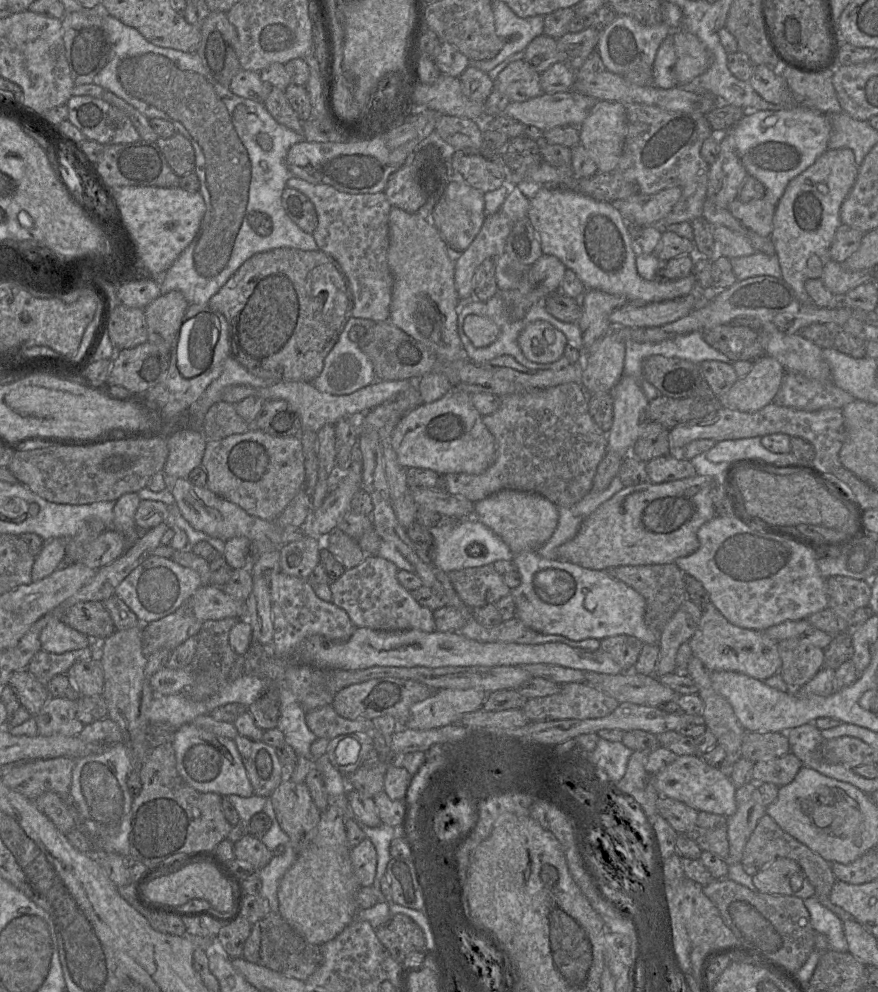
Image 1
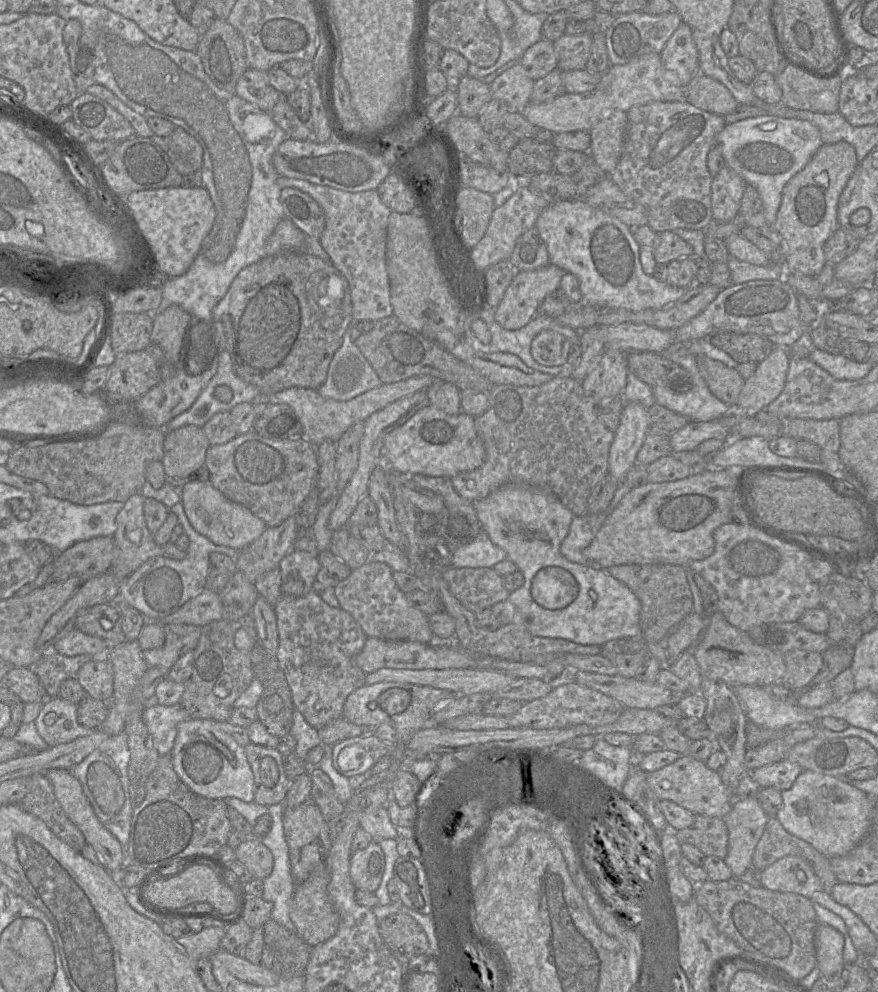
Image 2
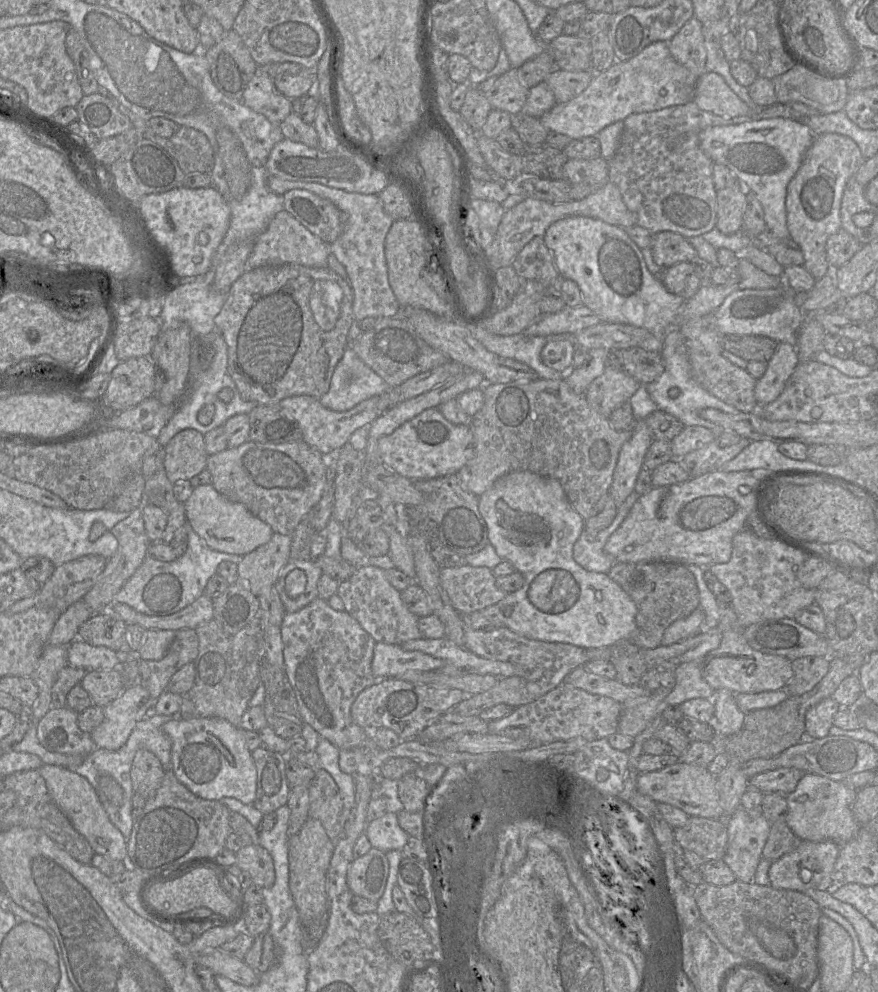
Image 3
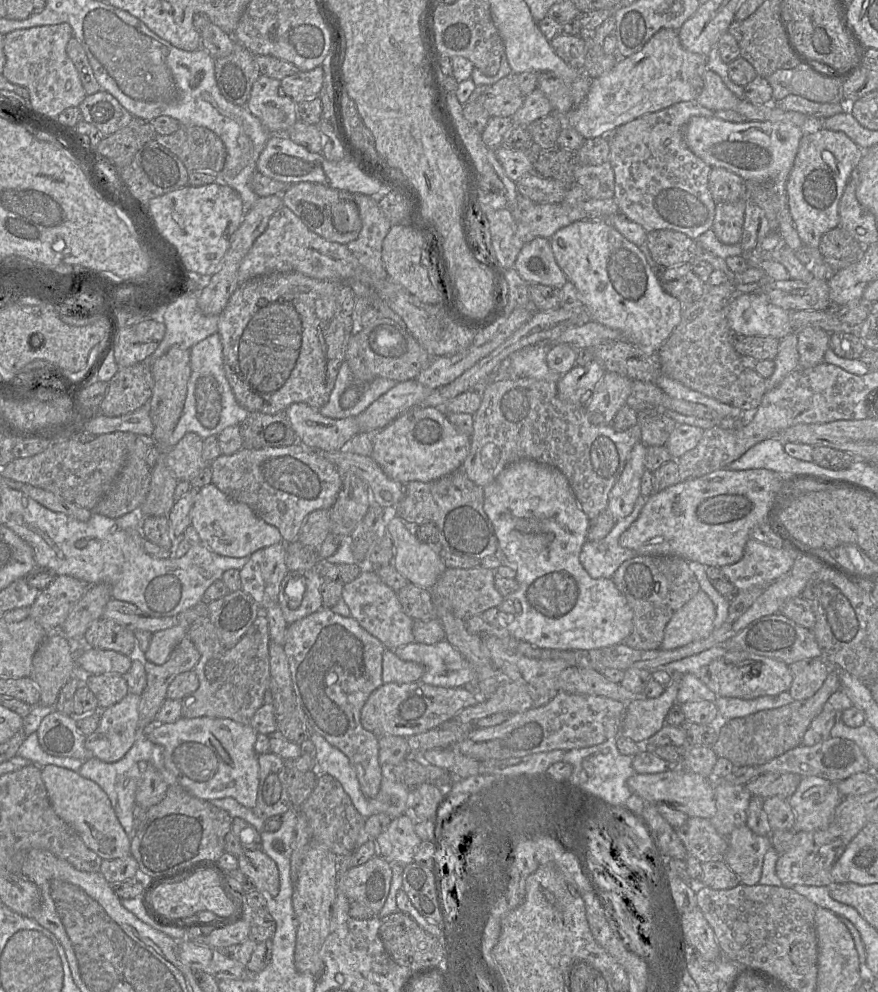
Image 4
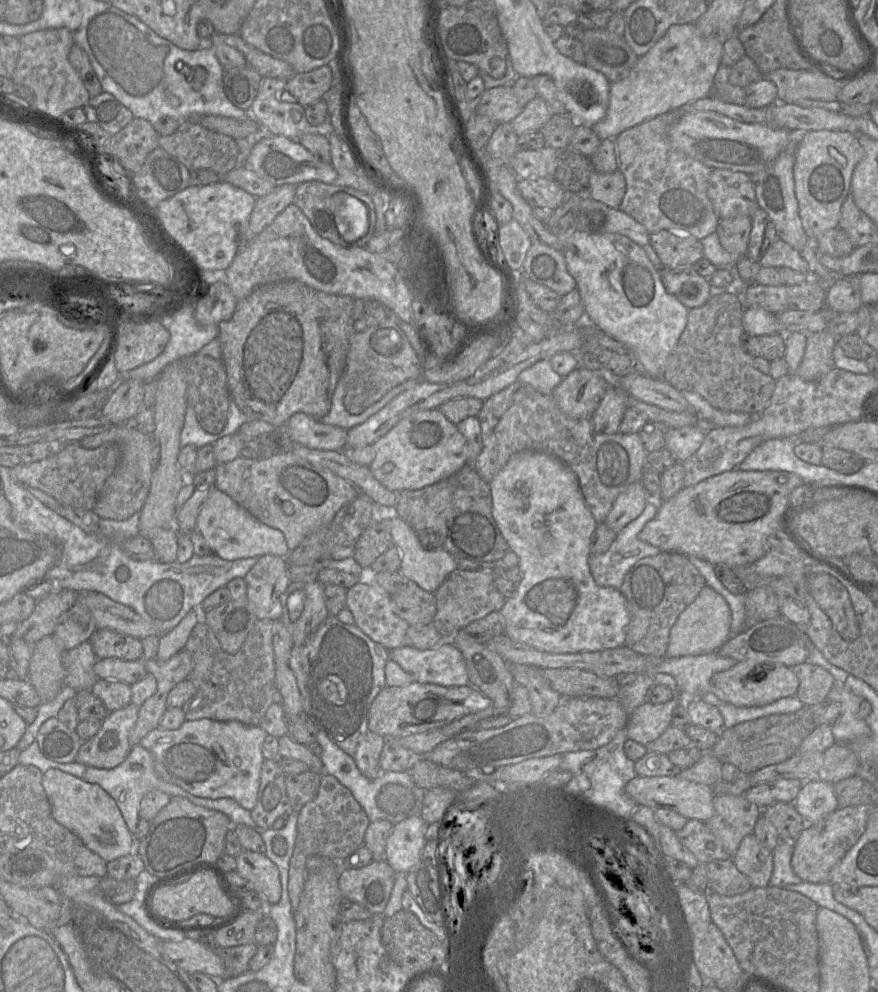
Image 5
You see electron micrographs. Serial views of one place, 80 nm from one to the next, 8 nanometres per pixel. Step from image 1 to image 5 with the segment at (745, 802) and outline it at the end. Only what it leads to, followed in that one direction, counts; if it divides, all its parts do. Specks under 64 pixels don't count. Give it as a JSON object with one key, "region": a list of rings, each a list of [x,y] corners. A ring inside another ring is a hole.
{"region":[[[754,834],[745,836],[732,860],[754,887],[766,887],[773,869],[773,851],[762,846]]]}

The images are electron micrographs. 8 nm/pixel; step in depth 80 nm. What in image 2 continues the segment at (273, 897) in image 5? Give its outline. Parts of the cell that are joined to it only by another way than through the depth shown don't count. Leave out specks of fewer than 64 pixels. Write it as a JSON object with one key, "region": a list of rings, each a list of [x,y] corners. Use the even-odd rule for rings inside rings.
{"region":[[[248,838],[235,850],[236,860],[240,862],[254,878],[264,880],[273,869],[271,851],[260,842],[260,839]]]}

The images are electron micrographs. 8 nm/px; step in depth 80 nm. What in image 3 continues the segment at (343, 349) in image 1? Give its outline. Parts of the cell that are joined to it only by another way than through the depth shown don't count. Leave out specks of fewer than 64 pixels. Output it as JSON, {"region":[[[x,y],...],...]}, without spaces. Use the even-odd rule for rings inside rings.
{"region":[[[349,345],[332,375],[328,392],[320,398],[320,402],[325,408],[343,412],[390,388]]]}

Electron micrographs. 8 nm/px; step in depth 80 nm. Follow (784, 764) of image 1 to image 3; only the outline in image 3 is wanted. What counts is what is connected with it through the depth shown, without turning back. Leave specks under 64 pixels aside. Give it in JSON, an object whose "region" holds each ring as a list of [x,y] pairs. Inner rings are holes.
{"region":[[[775,768],[750,778],[749,786],[764,794],[778,792],[787,795],[795,790],[803,774],[796,768]]]}

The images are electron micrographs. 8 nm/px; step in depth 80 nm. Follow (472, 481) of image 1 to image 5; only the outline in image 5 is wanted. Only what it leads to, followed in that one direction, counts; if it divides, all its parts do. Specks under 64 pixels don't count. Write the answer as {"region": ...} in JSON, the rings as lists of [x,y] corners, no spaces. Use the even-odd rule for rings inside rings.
{"region":[[[519,380],[484,400],[477,418],[481,426],[483,448],[473,462],[473,469],[486,482],[493,479],[514,453],[533,450],[550,454],[575,472],[588,509],[597,523],[603,523],[618,495],[634,482],[642,480],[647,452],[639,433],[596,433],[590,419],[574,419],[566,416],[557,406],[552,394],[542,394]]]}

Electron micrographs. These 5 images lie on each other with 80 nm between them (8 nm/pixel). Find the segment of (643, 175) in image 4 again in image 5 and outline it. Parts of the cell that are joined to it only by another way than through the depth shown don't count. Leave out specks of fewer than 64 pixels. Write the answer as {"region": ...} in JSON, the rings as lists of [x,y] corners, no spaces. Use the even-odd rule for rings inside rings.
{"region":[[[710,95],[679,109],[658,115],[617,135],[615,143],[618,170],[624,175],[626,181],[626,192],[618,210],[643,225],[649,234],[669,230],[681,232],[700,241],[716,232],[719,218],[707,195],[712,169],[677,150],[669,141],[669,131],[682,115],[697,111],[716,112],[748,124],[770,124],[768,110],[765,108],[731,104]]]}

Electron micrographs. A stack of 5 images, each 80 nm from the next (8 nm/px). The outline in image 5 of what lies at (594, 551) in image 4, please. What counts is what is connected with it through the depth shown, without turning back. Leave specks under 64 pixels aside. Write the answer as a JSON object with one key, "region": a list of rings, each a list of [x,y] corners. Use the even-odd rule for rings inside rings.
{"region":[[[648,499],[641,515],[617,533],[616,539],[607,552],[600,555],[590,555],[588,564],[591,575],[599,586],[620,590],[626,574],[639,560],[662,552],[659,548],[638,539],[638,535],[645,524],[657,514],[658,506],[659,503],[657,501]]]}

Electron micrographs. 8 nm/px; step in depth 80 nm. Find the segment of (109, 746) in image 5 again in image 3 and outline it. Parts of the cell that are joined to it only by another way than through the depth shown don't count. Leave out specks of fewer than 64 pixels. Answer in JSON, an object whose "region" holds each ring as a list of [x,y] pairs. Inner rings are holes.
{"region":[[[136,682],[105,706],[102,723],[90,734],[95,748],[117,751],[128,740],[137,722],[153,711],[155,702],[148,690]]]}

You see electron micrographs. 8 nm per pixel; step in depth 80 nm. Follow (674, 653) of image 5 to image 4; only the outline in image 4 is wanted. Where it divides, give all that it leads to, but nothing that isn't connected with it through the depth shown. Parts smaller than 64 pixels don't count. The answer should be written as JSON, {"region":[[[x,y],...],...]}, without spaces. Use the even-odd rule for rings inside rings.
{"region":[[[700,590],[673,615],[665,627],[660,649],[673,650],[707,638],[715,629],[714,619],[715,606]]]}

